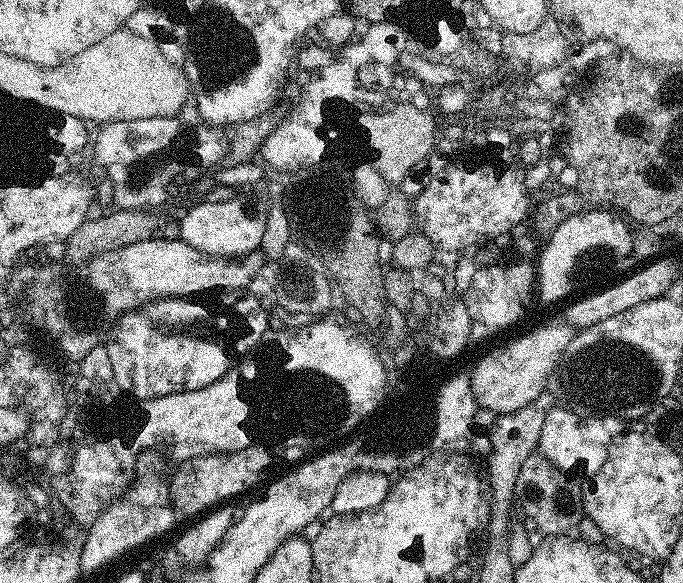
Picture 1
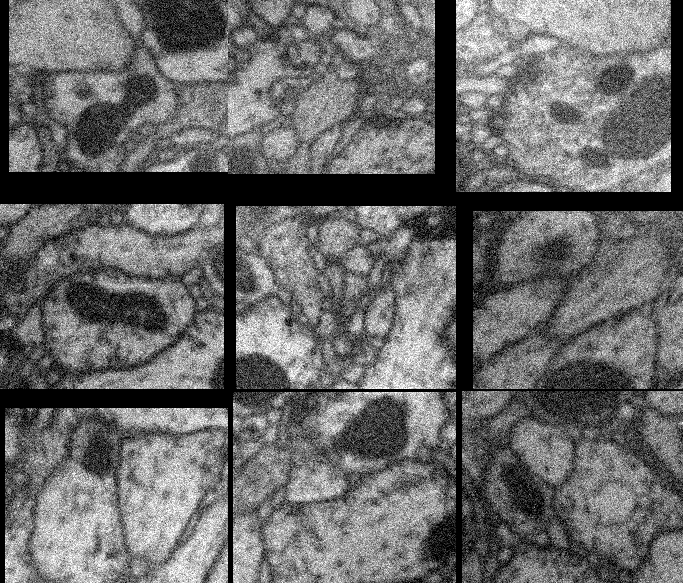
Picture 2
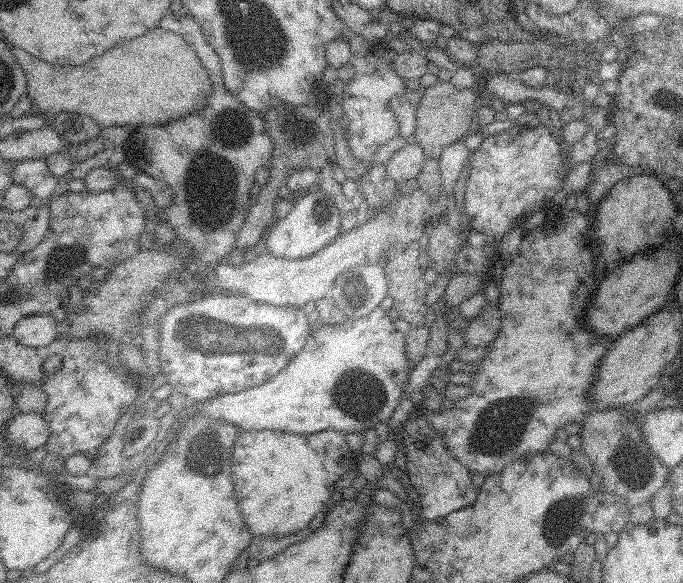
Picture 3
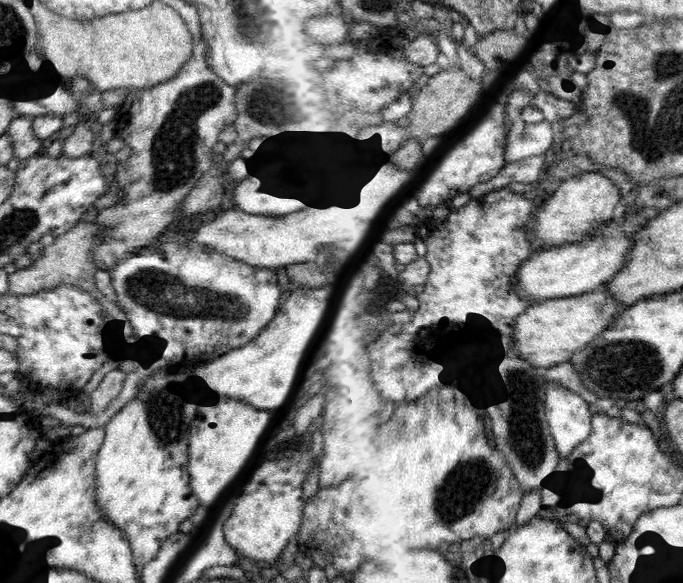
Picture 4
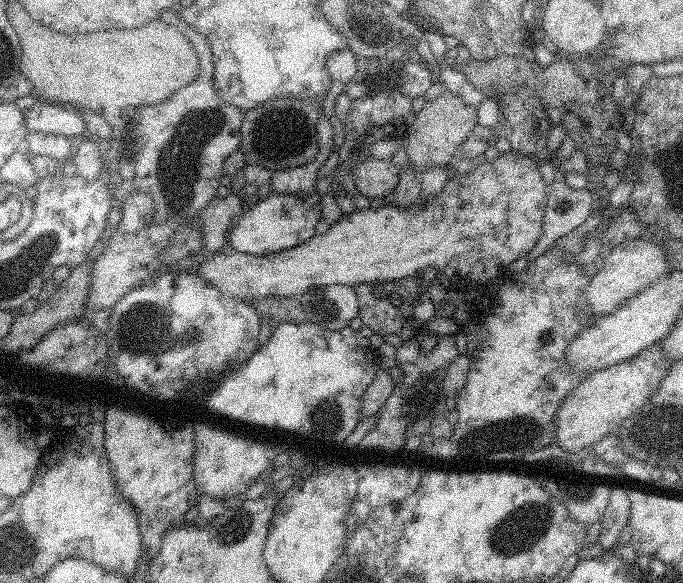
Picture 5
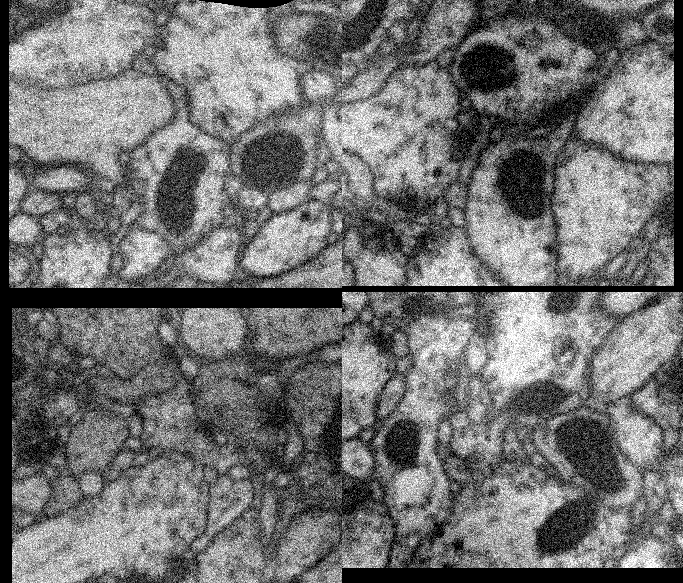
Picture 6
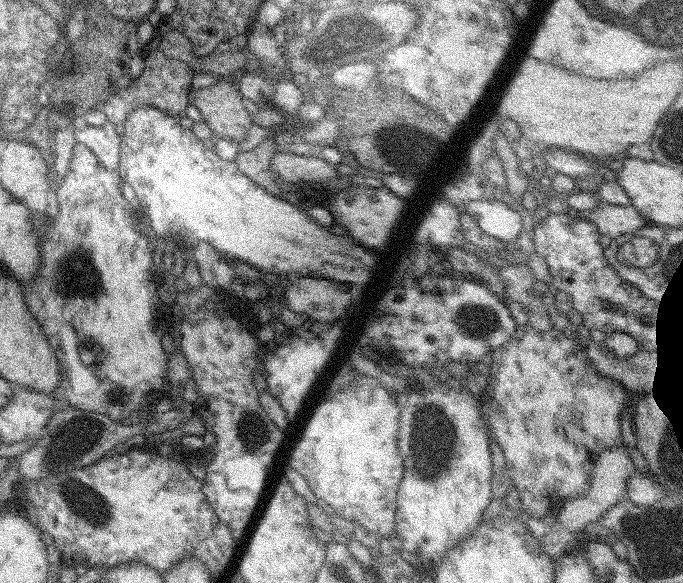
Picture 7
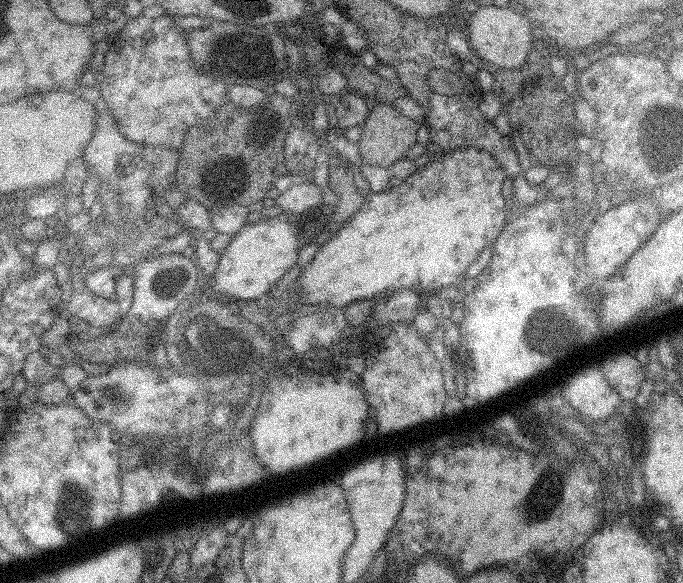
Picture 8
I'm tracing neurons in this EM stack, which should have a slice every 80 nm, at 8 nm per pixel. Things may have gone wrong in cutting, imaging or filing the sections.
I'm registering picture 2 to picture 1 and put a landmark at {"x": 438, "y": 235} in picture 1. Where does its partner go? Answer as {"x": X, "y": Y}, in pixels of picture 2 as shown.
{"x": 370, "y": 215}

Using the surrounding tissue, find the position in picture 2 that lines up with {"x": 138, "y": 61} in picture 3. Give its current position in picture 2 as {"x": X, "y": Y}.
{"x": 52, "y": 10}

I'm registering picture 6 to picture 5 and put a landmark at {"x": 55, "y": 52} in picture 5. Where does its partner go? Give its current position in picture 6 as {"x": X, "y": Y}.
{"x": 37, "y": 114}

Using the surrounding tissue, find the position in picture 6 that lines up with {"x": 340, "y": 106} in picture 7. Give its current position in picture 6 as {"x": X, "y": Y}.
{"x": 324, "y": 112}

